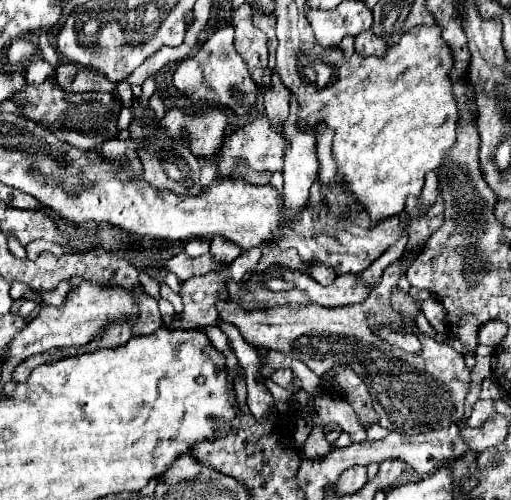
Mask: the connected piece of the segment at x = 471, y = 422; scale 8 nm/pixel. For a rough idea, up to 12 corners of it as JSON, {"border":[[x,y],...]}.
{"border":[[493,400],[473,406],[467,426],[477,428],[495,414]]}

